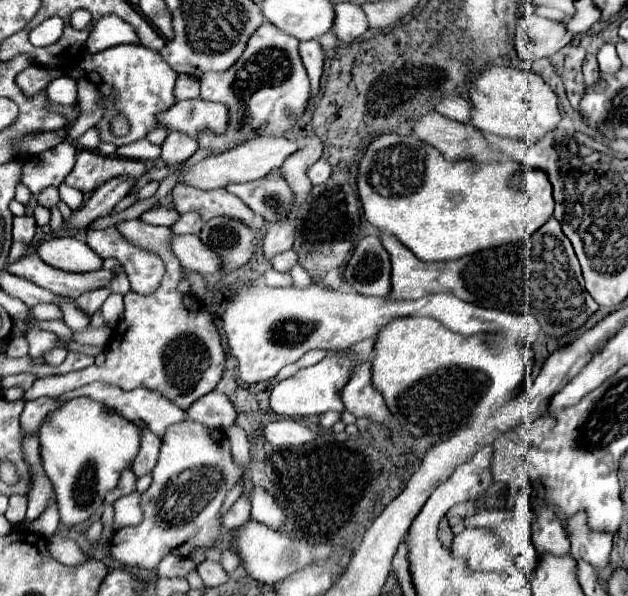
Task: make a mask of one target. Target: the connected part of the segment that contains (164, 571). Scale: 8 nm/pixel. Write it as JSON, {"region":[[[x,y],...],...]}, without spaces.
{"region":[[[167,555],[157,565],[157,575],[159,577],[187,577],[195,569],[197,569],[197,563],[193,559],[177,557],[177,555]]]}

